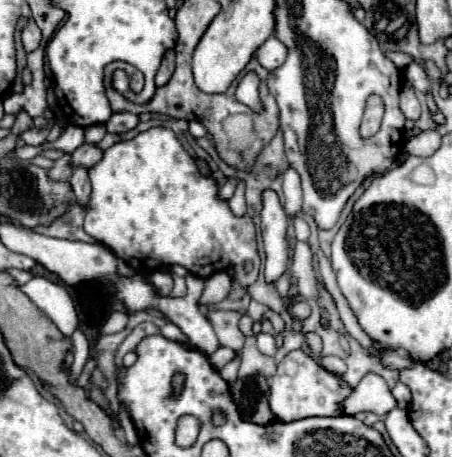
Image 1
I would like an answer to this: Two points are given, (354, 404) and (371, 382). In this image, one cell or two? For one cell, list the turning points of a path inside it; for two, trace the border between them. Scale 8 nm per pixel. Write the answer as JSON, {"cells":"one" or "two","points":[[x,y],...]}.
{"cells":"one","points":[[364,393]]}

